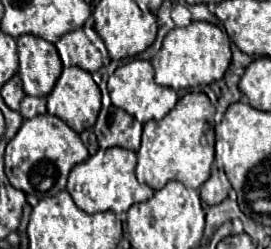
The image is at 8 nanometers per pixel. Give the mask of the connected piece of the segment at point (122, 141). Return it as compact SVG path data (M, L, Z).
M104 107L94 125L94 133L102 149L124 147L130 151L138 151L142 123L138 123L132 115L118 107Z

